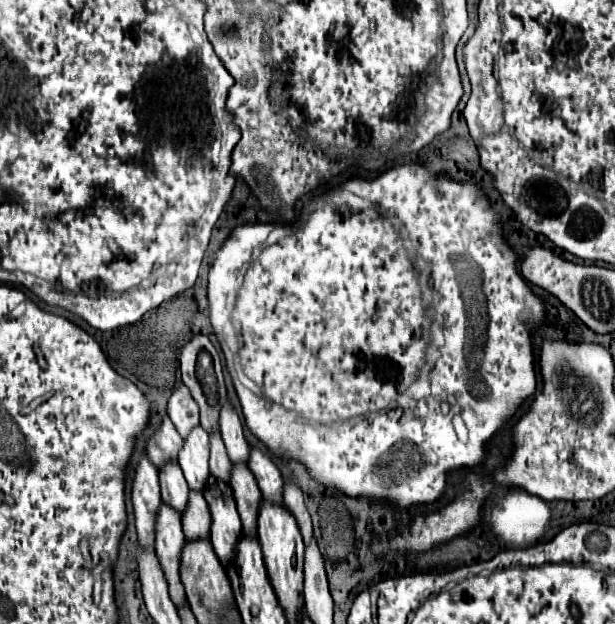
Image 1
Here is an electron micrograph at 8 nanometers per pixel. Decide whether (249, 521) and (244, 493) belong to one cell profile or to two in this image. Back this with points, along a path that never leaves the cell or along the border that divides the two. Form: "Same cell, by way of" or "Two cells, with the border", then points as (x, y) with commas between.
Same cell, by way of (253, 503)

